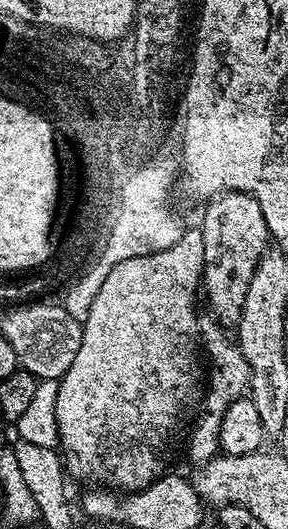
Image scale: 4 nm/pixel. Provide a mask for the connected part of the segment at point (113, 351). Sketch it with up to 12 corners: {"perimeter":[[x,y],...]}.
{"perimeter":[[204,242],[114,265],[59,380],[71,474],[155,482],[202,402]]}

